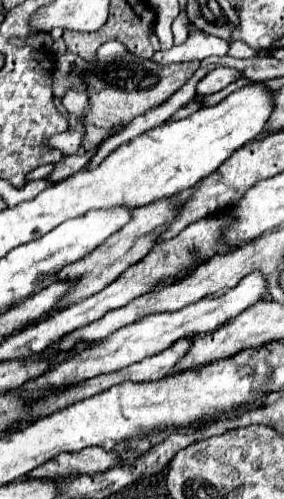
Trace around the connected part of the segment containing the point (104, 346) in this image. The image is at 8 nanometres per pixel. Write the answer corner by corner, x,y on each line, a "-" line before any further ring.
252,271
236,287
232,287
230,291
226,291
224,295
220,295
216,299
200,299
198,303
192,303
192,305
188,305
184,309
178,309
178,311
172,311
172,313
146,315
140,321
114,331
104,341
94,343
92,347
84,349
82,353
58,363
56,367
52,367
48,373
40,375
38,379
26,383
24,387
18,389
18,393
24,393
28,397
36,397
38,391
42,391
46,387
76,385
76,383
82,383
82,381
94,377
94,375
110,373
110,371
122,369
122,367
126,367
134,361
142,361
144,357
150,357
150,355
156,355
156,353
164,351
166,347
170,347
174,341
178,341
182,337
192,337
192,335
200,335
200,333
218,329
220,325
228,323
230,319
238,317
242,311
246,311
248,307
258,303
266,293
268,293
268,281
266,281
264,273
262,271

